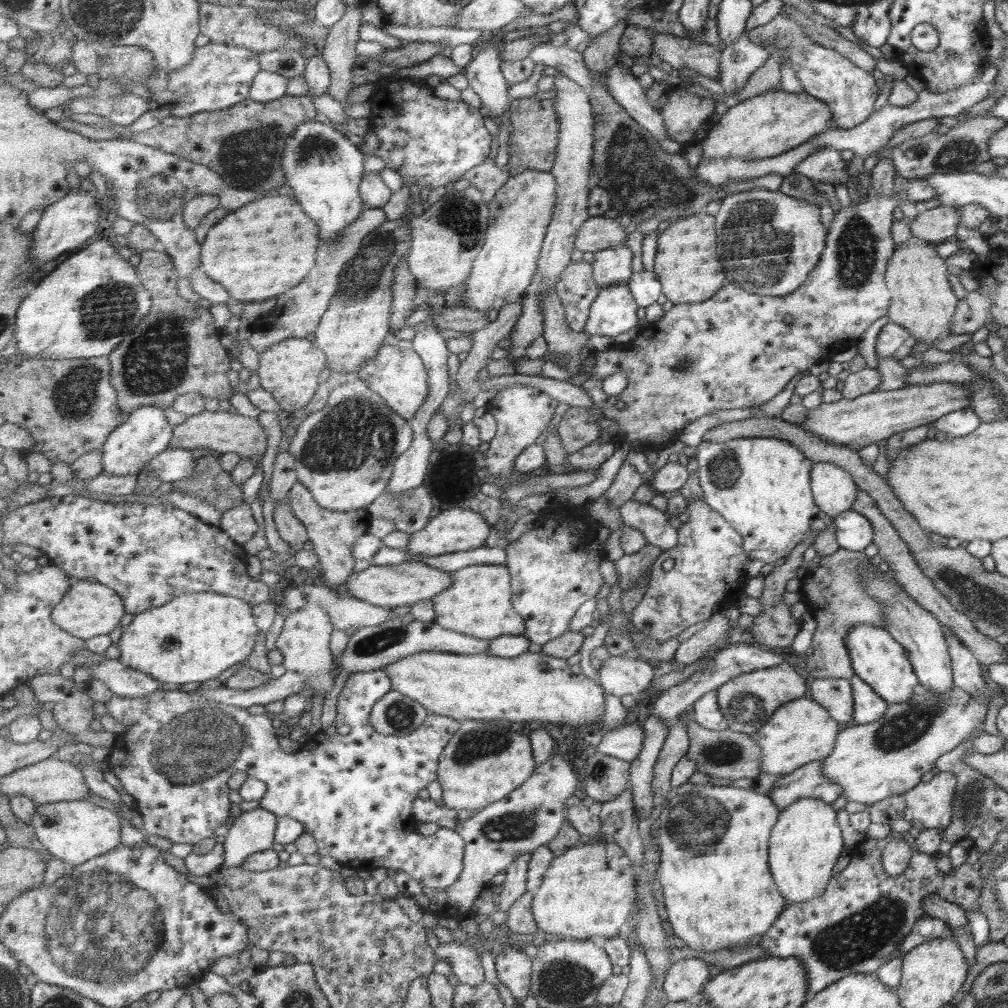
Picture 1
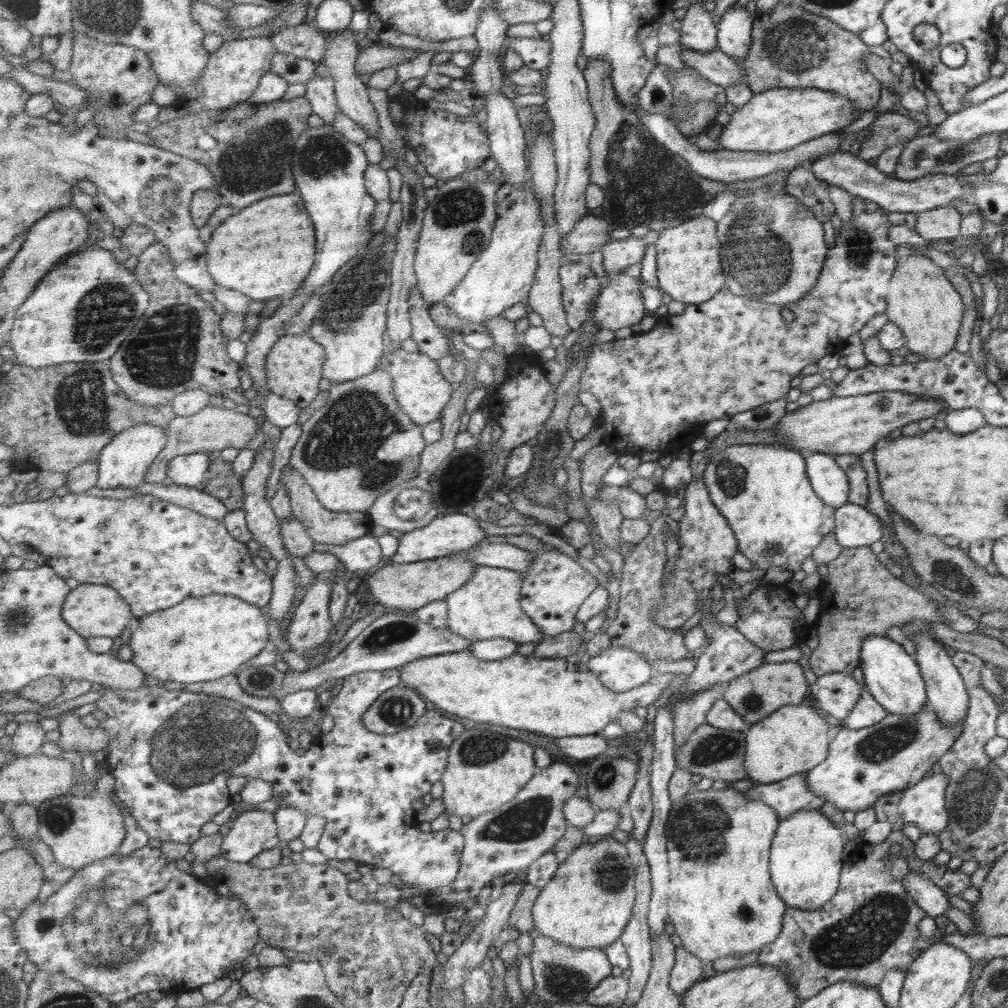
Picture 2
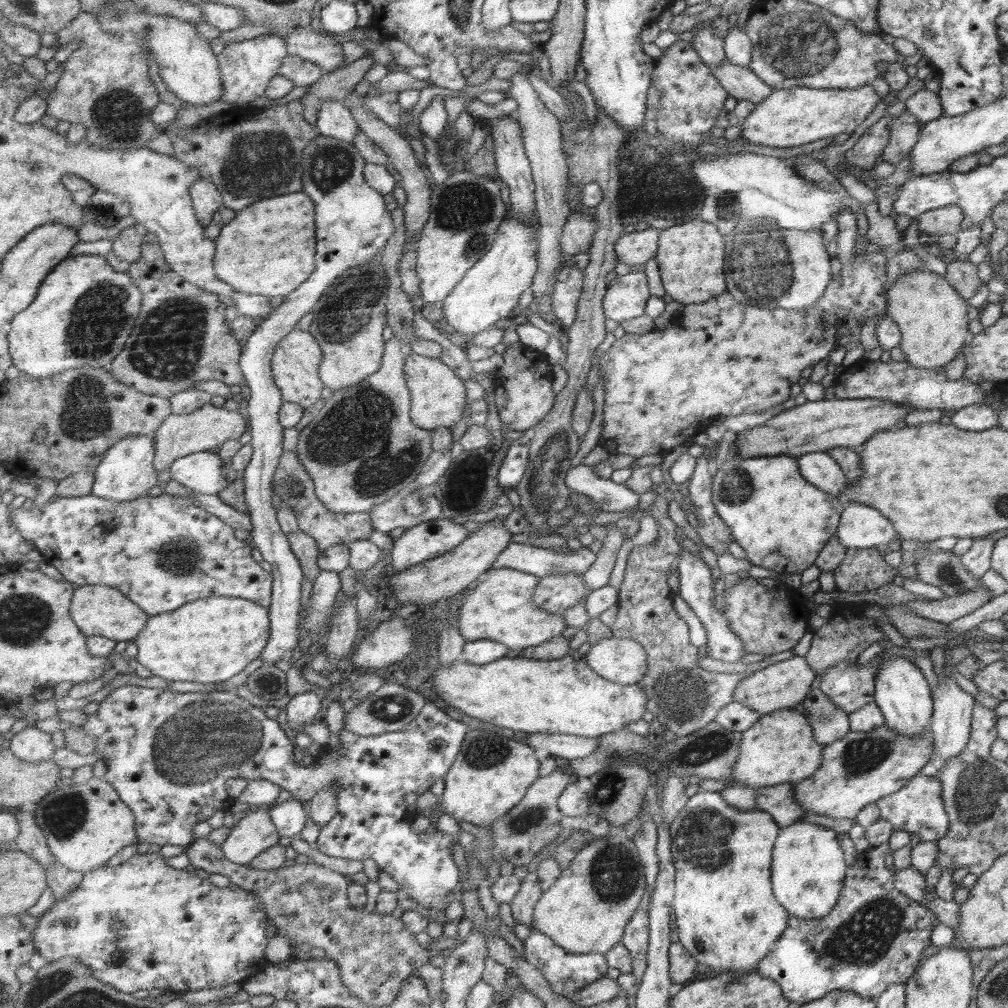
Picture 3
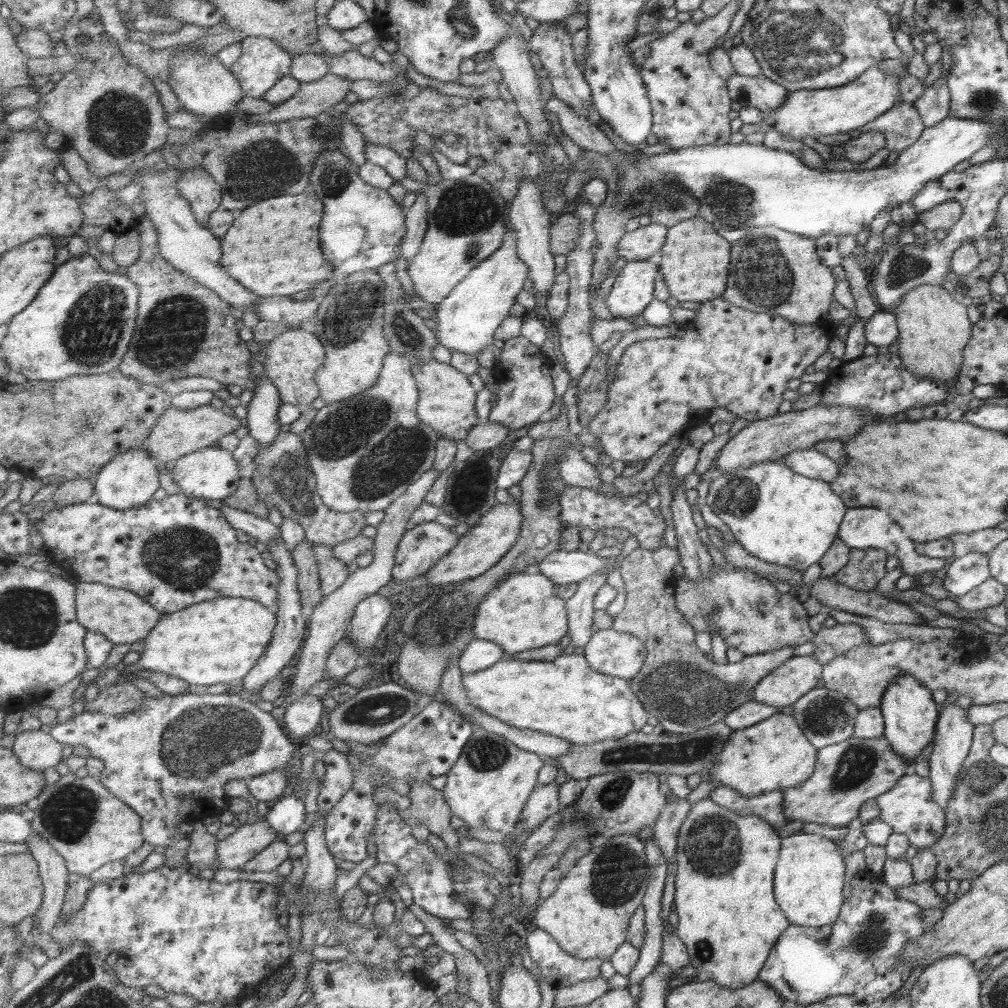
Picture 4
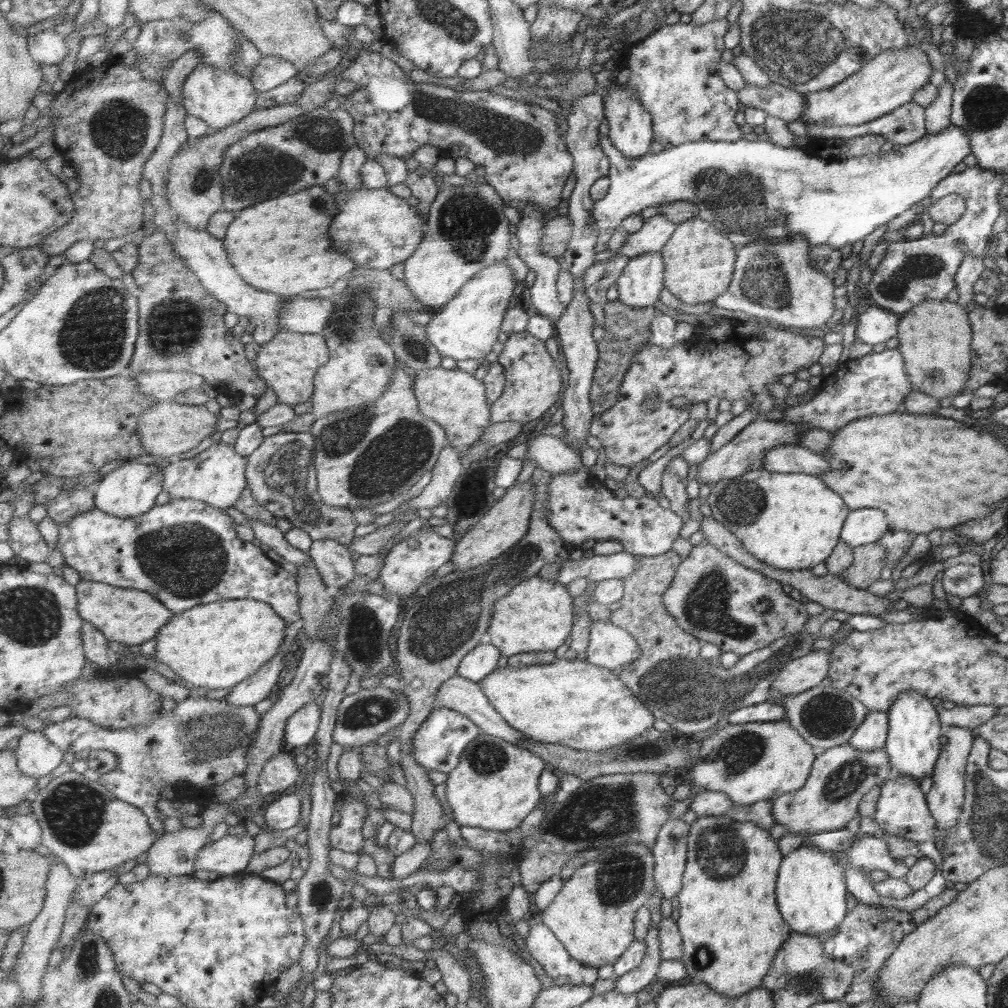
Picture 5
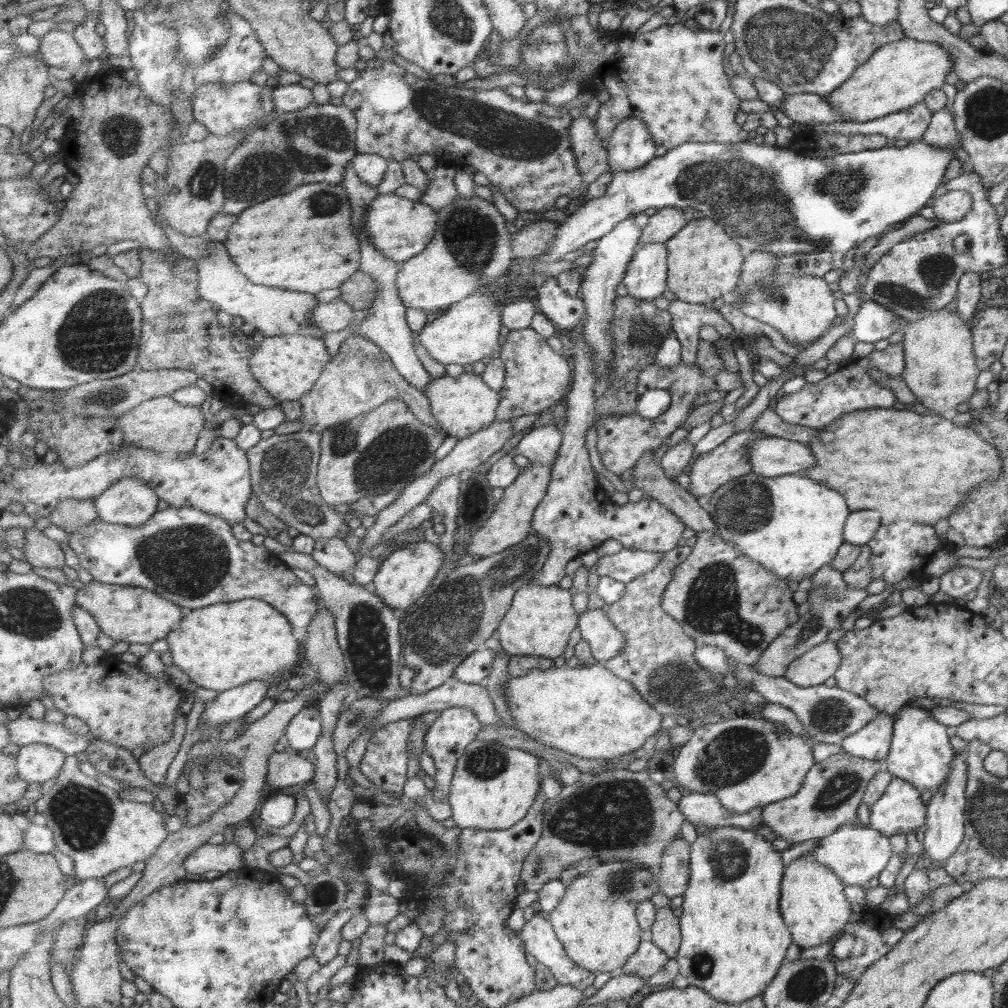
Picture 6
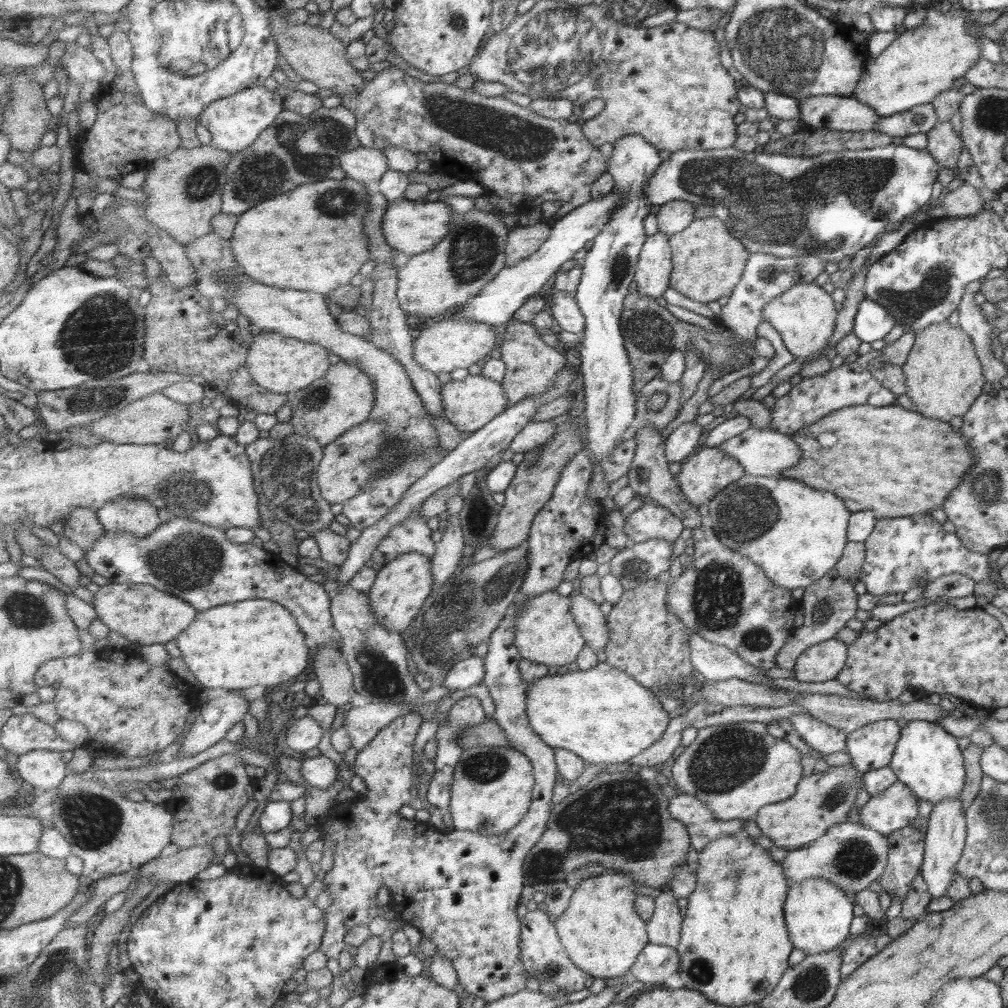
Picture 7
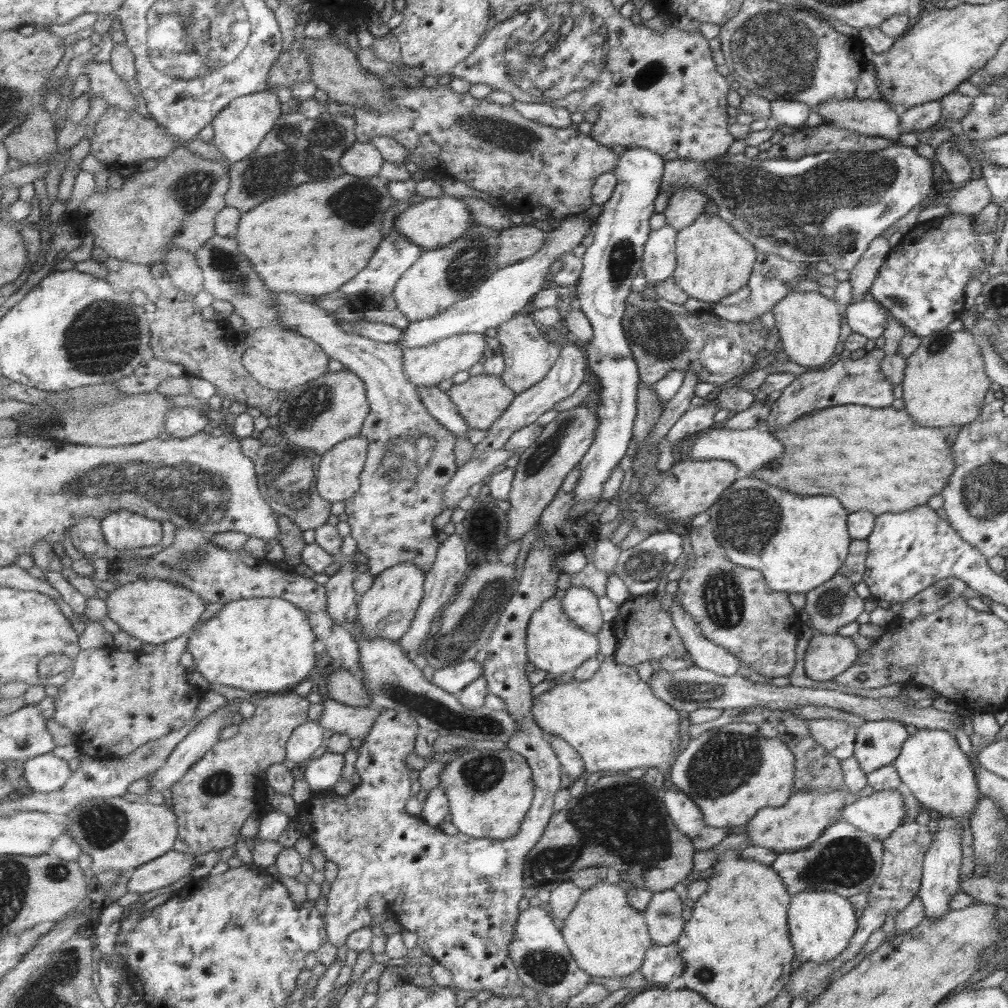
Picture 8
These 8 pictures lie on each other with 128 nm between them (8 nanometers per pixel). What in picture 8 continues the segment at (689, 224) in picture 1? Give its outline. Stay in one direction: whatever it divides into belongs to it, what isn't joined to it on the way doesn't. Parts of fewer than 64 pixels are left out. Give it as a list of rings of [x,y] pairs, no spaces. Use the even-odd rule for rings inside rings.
[[[700,213],[695,223],[679,231],[678,266],[674,273],[677,287],[695,300],[717,303],[747,285],[759,251],[751,240],[743,240],[725,220]]]

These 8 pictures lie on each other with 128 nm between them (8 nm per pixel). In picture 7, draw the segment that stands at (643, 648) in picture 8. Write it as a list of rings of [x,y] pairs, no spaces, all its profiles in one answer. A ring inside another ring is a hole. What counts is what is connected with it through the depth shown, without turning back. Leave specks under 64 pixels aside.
[[[655,579],[641,584],[639,588],[624,591],[621,600],[612,606],[612,611],[608,616],[610,643],[606,647],[605,654],[608,664],[623,669],[642,686],[649,689],[659,689],[659,685],[665,685],[665,689],[661,690],[662,694],[672,696],[673,693],[666,686],[669,679],[677,684],[679,690],[686,685],[695,685],[693,676],[695,668],[691,661],[688,627],[667,608],[668,587],[665,582]]]

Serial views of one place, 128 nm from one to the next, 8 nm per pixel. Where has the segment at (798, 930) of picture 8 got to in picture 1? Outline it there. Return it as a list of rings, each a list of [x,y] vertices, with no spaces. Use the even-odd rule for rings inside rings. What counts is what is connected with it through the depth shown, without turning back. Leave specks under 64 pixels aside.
[[[801,798],[788,804],[778,812],[768,838],[767,864],[777,893],[787,903],[821,897],[843,846],[836,812],[829,804],[815,798]]]

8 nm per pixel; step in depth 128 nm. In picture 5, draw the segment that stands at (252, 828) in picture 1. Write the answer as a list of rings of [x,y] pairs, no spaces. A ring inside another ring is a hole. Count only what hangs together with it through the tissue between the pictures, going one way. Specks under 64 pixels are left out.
[[[225,834],[215,842],[209,842],[197,855],[196,868],[214,870],[219,876],[245,873],[254,858],[257,845],[255,836]]]

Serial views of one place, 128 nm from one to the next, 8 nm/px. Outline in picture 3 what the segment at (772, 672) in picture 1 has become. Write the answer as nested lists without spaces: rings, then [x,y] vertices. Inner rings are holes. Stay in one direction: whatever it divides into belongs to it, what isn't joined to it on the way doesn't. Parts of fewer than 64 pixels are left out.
[[[797,656],[750,673],[746,678],[742,678],[735,688],[734,701],[755,709],[761,715],[781,709],[792,709],[803,701],[816,677],[815,672],[804,662],[804,658]]]

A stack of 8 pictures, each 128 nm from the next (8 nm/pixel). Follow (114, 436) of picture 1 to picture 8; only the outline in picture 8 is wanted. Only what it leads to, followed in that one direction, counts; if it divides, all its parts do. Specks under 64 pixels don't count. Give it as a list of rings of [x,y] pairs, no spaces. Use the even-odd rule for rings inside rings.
[[[129,510],[107,514],[102,529],[108,544],[118,551],[157,546],[163,540],[161,521]]]

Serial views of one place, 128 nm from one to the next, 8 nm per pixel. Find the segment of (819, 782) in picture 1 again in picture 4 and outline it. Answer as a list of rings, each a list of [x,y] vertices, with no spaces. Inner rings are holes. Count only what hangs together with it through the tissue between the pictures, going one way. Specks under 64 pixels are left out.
[[[717,785],[714,789],[709,790],[707,797],[715,804],[738,813],[739,816],[759,816],[775,831],[787,823],[787,818],[783,816],[782,810],[782,791],[779,790],[747,797],[735,792],[733,788]]]

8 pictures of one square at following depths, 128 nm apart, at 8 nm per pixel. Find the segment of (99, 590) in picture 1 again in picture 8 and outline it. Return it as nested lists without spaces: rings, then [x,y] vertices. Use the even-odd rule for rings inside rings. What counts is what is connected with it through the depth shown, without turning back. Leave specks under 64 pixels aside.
[[[141,579],[108,592],[107,616],[121,630],[143,644],[161,645],[187,635],[201,621],[208,604],[202,596],[181,583],[165,579]]]

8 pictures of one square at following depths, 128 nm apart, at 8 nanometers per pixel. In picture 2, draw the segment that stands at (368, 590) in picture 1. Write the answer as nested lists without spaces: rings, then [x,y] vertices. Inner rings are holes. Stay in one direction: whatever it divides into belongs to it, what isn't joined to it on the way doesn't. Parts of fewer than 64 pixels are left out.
[[[467,551],[449,555],[442,559],[412,562],[407,564],[387,565],[371,574],[368,588],[373,595],[373,601],[384,608],[397,608],[406,612],[416,612],[431,602],[446,600],[446,598],[465,586],[474,576],[477,563],[467,555]]]

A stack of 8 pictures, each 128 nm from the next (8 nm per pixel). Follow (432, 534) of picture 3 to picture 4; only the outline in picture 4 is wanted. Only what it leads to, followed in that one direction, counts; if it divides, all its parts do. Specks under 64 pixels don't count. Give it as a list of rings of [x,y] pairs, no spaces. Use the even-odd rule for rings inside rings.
[[[425,522],[409,529],[398,544],[393,578],[396,582],[415,580],[447,556],[460,536],[437,522]]]

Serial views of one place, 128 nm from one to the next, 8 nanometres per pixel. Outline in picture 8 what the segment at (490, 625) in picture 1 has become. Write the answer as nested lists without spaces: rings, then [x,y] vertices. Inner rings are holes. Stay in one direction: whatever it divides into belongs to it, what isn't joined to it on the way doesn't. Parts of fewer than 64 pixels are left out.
[[[551,597],[535,612],[528,631],[528,657],[538,668],[560,677],[567,672],[577,671],[587,660],[596,658],[601,646],[594,633],[580,628],[571,617],[567,617],[562,599]]]

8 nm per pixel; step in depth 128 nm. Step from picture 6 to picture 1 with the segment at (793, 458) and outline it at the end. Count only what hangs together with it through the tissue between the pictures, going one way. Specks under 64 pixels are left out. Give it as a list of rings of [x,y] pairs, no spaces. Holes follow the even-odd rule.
[[[828,462],[811,463],[810,491],[821,514],[836,517],[851,508],[857,488],[850,474]]]

